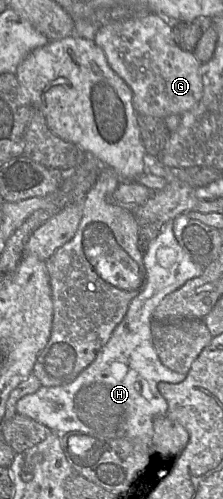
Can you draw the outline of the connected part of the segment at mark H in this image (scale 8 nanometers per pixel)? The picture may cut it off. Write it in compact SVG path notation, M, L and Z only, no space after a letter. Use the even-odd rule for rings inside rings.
M172 222L164 225L160 234L144 252L144 265L147 272L145 289L131 301L125 317L95 360L72 382L55 387L41 386L36 392L19 399L16 404L18 414L28 416L45 425L53 433L80 431L103 438L141 439L144 443L152 443L154 418L167 415L168 409L167 401L159 392L158 384L161 382L177 384L187 376L187 374L174 372L161 363L152 343L153 313L167 295L179 289L187 281L200 276L205 267L192 261L181 248L175 238Z

